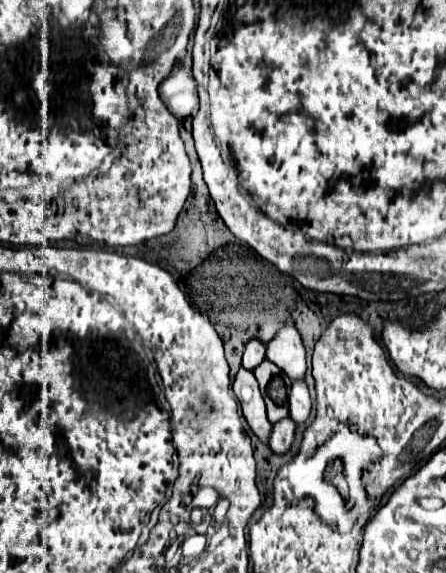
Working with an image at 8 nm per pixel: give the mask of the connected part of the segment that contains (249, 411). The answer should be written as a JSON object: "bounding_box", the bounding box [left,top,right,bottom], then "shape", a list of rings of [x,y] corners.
{"bounding_box":[234,370,270,444],"shape":[[[240,370],[234,380],[234,394],[238,396],[242,404],[244,418],[250,426],[250,430],[260,438],[262,444],[268,444],[270,440],[270,422],[266,418],[266,406],[262,400],[262,394],[258,390],[258,382],[252,372]]]}

